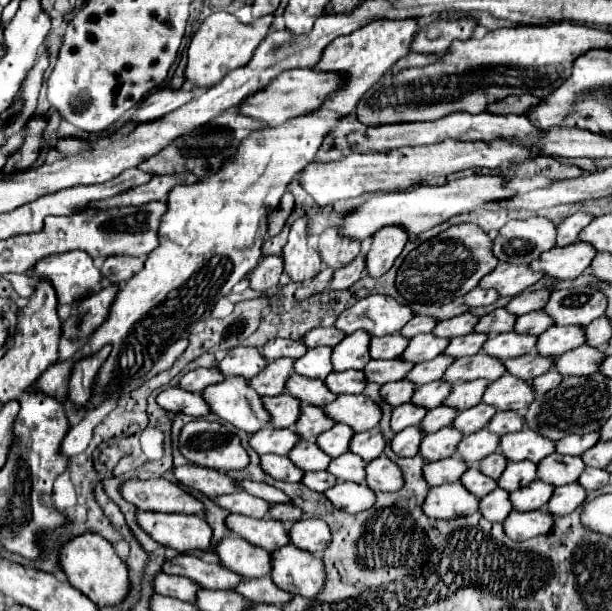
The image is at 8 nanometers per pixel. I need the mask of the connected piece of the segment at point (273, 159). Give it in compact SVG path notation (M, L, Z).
M375 19L367 27L353 31L349 37L343 35L343 37L335 39L331 43L331 47L327 47L327 51L323 51L323 59L315 67L319 67L323 71L347 71L347 79L351 79L351 83L347 83L347 87L343 87L343 91L339 91L339 95L331 95L331 99L327 99L327 103L323 103L323 107L319 107L319 111L313 111L311 115L307 115L305 125L299 125L299 119L297 119L297 121L293 121L293 123L297 123L295 129L281 129L283 133L279 131L275 135L249 137L247 141L243 141L239 145L237 153L231 155L223 163L223 167L219 169L219 173L215 173L215 177L205 177L193 185L177 185L169 193L167 211L161 217L161 225L157 231L159 247L147 255L143 271L139 271L137 275L133 275L127 283L123 283L119 287L119 291L113 299L115 303L111 303L111 311L109 311L107 319L103 321L103 325L99 325L95 329L95 333L87 339L87 343L73 357L51 365L37 379L33 389L39 393L45 393L45 395L53 395L55 399L59 399L59 403L65 405L67 395L69 395L67 381L71 377L73 365L77 361L81 361L83 357L95 355L95 351L99 351L107 343L113 345L113 349L95 377L89 403L83 407L69 403L69 411L81 413L81 411L95 409L103 401L107 401L111 395L125 397L131 391L139 389L145 381L149 381L157 373L167 371L187 349L189 327L193 323L197 323L199 319L205 319L213 311L217 299L229 295L233 285L239 283L245 275L249 275L257 267L257 263L261 259L261 245L263 245L263 239L267 233L267 215L271 213L271 209L275 209L279 205L279 199L285 193L289 181L299 171L303 171L305 165L309 165L313 161L323 135L341 117L351 115L355 111L359 99L365 95L365 91L385 71L389 71L397 59L401 59L403 55L407 55L411 51L411 39L417 35L417 31L419 31L417 19Z

